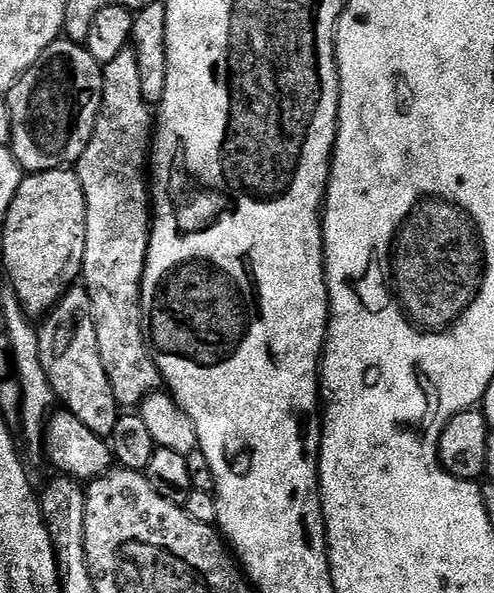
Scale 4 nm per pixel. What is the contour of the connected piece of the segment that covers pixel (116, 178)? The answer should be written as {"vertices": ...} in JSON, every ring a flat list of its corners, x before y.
{"vertices":[[126,48,115,56,115,60,104,63,105,71,105,95,101,111,97,117,97,127,93,133,91,144,83,152,81,161,76,163,77,175,81,178,83,192,87,196,87,248,83,256,83,284,89,291,93,304,93,314,97,317,97,331,99,332,99,352,103,356,103,368,107,368,107,378,111,380,111,386,117,397,117,405,122,408,140,407,141,401,147,395,154,393,162,385,163,377,161,369,157,367,157,359,151,349,150,339,147,337,147,322,143,317,141,309,141,281,144,278,145,265,147,264,147,254,149,252,149,234,153,231,153,216,151,213,151,143,155,138,155,110,151,107,150,99,146,98,143,92,143,80,139,78,139,60,136,49]]}

